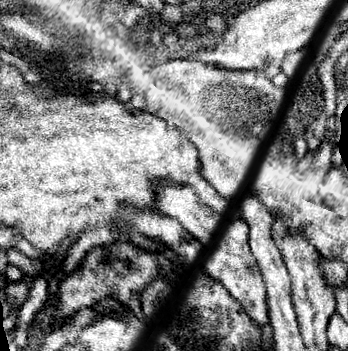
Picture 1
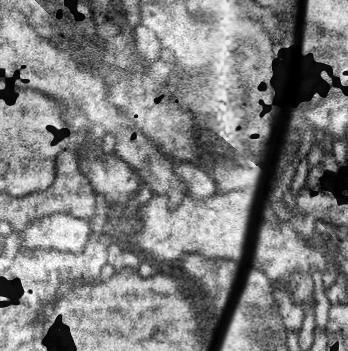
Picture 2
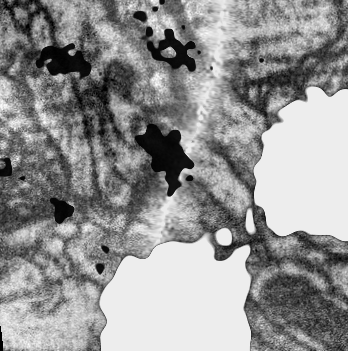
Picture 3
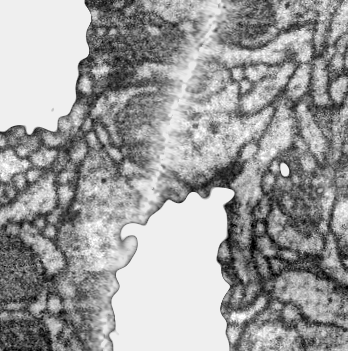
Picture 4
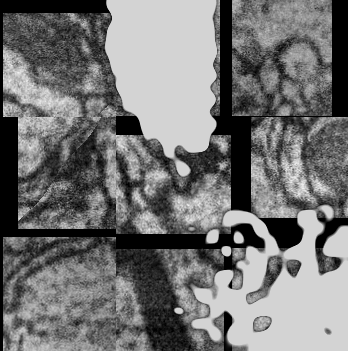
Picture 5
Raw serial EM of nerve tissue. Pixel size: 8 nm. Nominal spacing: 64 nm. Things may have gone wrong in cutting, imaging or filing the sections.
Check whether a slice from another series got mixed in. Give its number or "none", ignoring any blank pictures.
4

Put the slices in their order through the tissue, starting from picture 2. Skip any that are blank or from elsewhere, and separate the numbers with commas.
2, 5, 3, 1

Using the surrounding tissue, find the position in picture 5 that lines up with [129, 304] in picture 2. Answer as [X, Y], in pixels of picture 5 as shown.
[115, 273]

